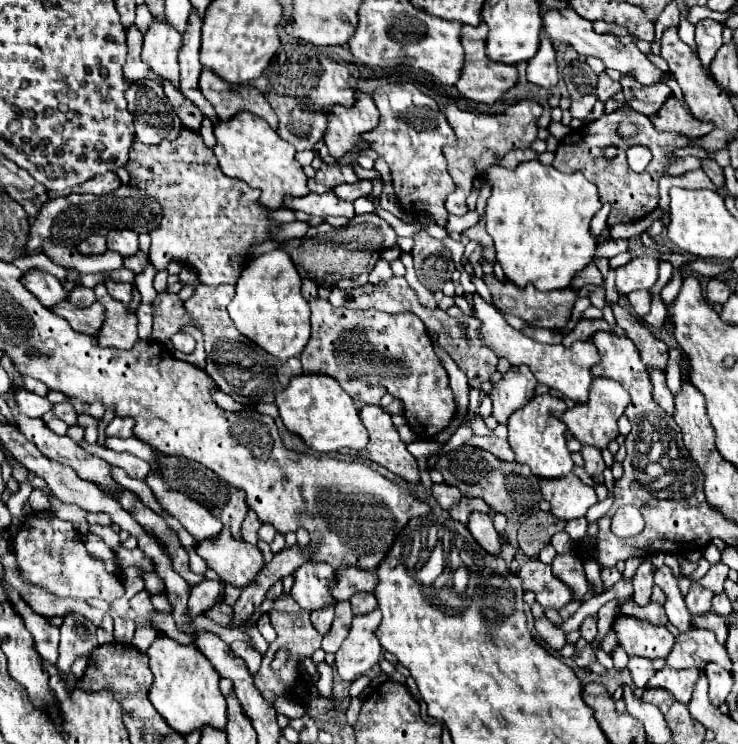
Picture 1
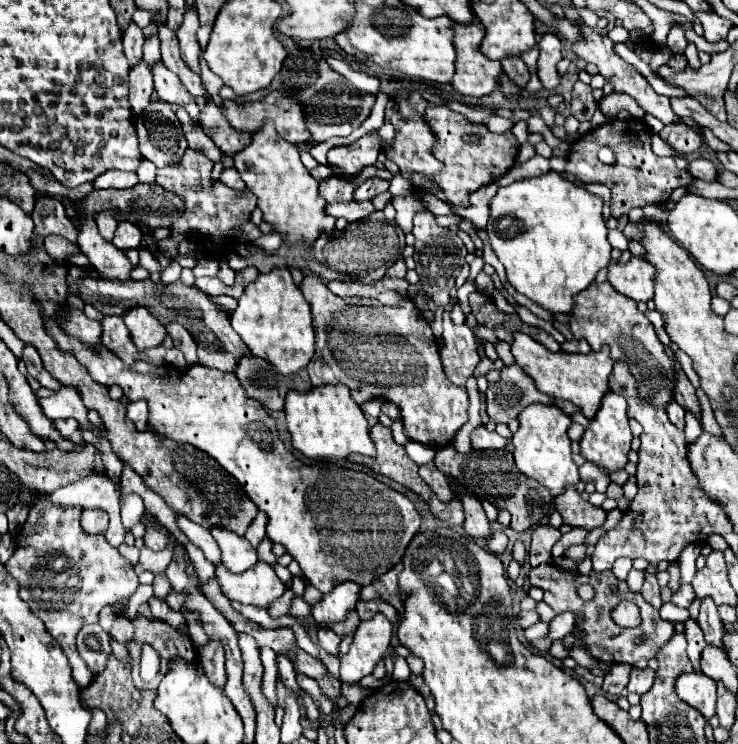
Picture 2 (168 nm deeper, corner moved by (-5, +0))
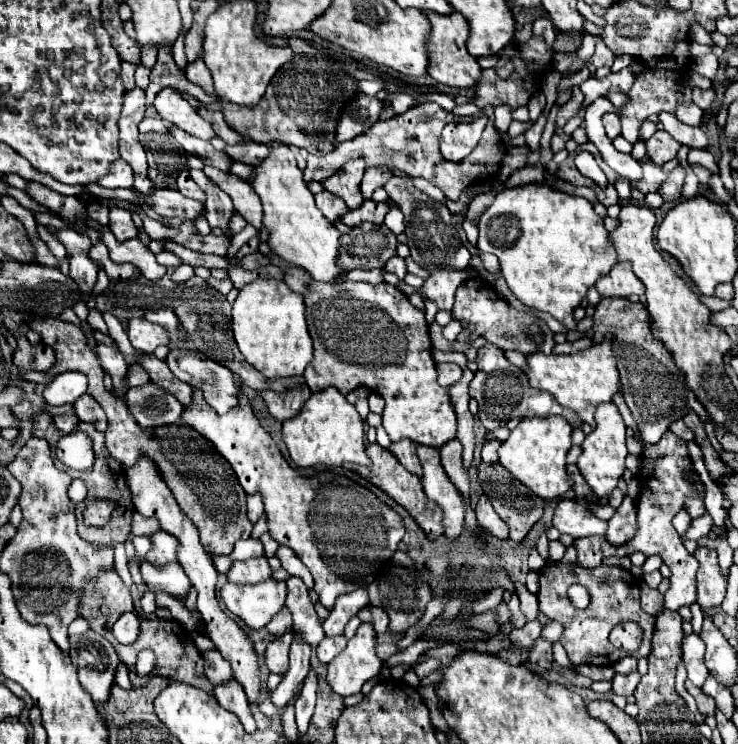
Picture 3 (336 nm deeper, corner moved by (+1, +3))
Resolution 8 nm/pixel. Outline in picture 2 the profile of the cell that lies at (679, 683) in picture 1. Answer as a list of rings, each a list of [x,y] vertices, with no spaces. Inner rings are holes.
[[[696,672],[682,674],[676,680],[676,692],[686,704],[696,708],[706,720],[710,720],[714,716],[714,710],[716,710],[716,684],[708,676],[696,674]]]

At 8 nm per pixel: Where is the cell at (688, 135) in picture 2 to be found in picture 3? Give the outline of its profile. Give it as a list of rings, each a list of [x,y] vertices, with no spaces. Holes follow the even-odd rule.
[[[658,129],[648,141],[646,141],[646,149],[648,149],[648,157],[650,161],[658,163],[658,165],[664,165],[666,161],[674,159],[678,149],[680,149],[680,143],[670,137],[666,131]]]

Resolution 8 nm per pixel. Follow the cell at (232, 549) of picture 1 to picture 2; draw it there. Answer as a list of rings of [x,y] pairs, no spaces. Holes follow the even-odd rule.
[[[258,562],[242,574],[232,574],[224,568],[224,564],[220,564],[216,568],[216,578],[226,598],[266,610],[286,592],[286,584],[274,574],[272,566],[266,562]]]

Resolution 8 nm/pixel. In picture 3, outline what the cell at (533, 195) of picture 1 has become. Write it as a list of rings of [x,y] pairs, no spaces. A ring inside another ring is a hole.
[[[528,183],[522,187],[504,189],[496,195],[494,203],[482,213],[478,227],[480,237],[476,247],[500,259],[502,275],[516,299],[538,311],[550,313],[568,329],[576,327],[572,311],[576,305],[580,305],[588,287],[594,285],[602,273],[608,273],[616,263],[616,251],[612,247],[610,235],[604,229],[602,217],[596,215],[592,203],[584,197],[570,197],[566,193],[554,191],[548,185]]]

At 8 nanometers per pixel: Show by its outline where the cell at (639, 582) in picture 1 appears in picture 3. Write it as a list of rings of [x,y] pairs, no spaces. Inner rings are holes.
[[[640,581],[640,591],[642,591],[642,609],[650,615],[656,615],[664,609],[664,601],[662,601],[662,593],[658,589],[648,587],[644,581]]]

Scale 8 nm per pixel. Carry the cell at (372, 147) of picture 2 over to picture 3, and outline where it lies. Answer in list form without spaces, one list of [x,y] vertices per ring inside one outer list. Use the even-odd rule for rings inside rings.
[[[354,157],[350,159],[342,169],[334,171],[332,177],[322,181],[322,187],[338,197],[342,197],[348,205],[348,209],[356,209],[362,203],[360,195],[360,181],[366,169],[364,157]]]

